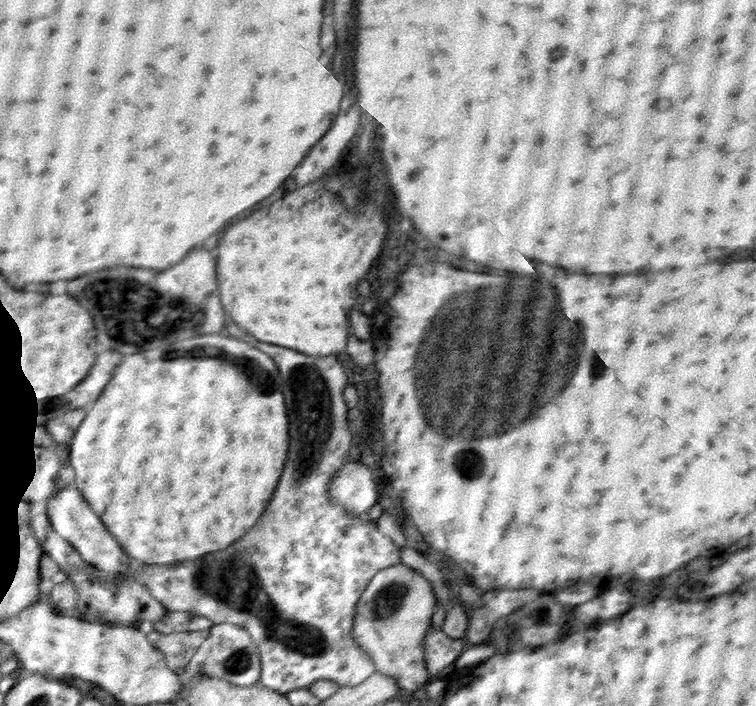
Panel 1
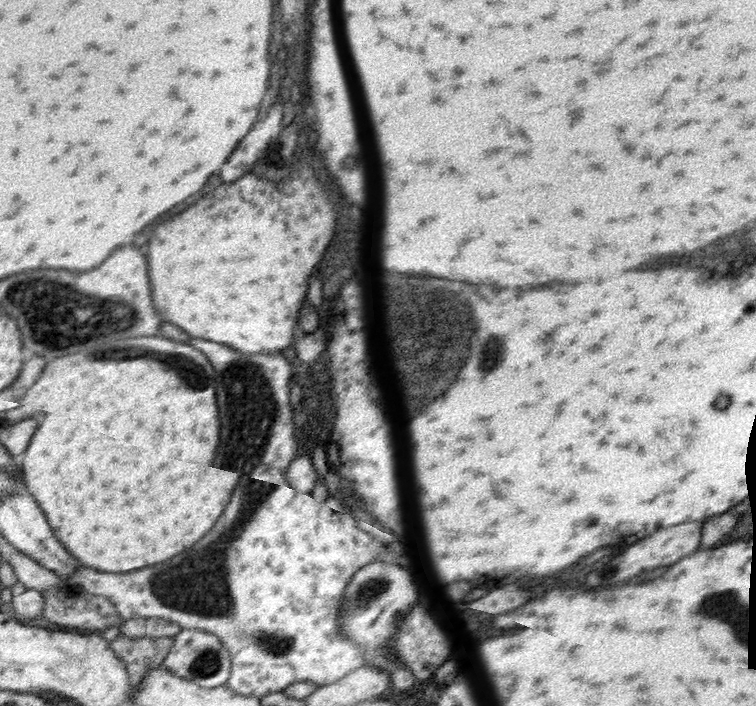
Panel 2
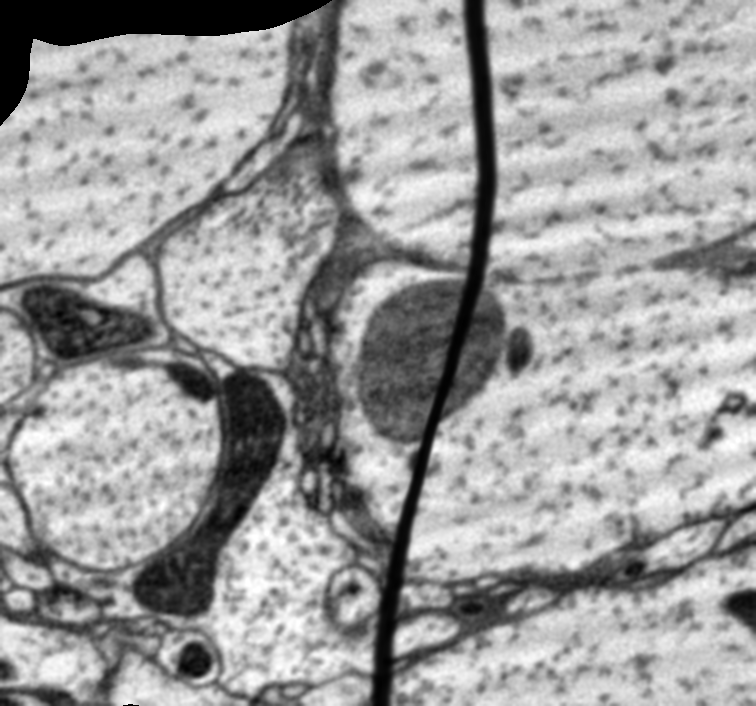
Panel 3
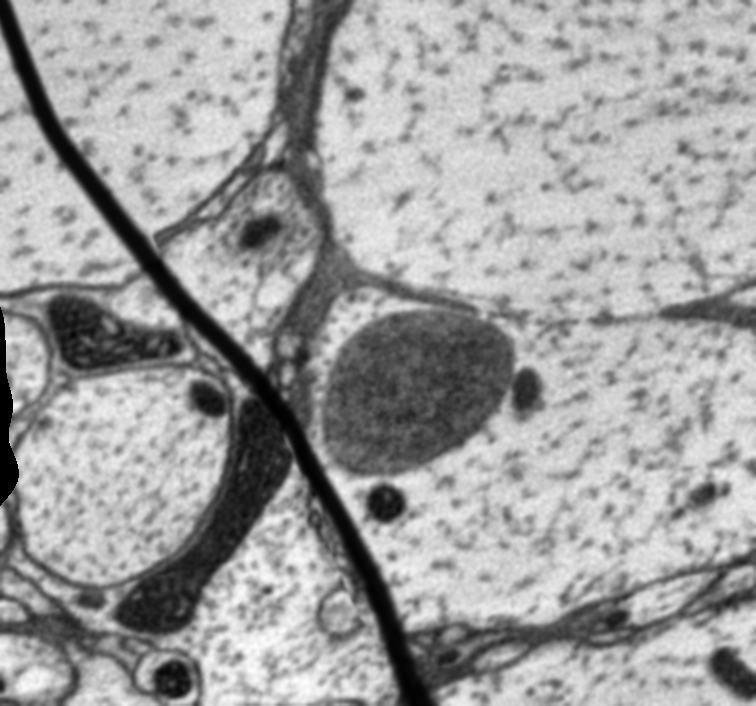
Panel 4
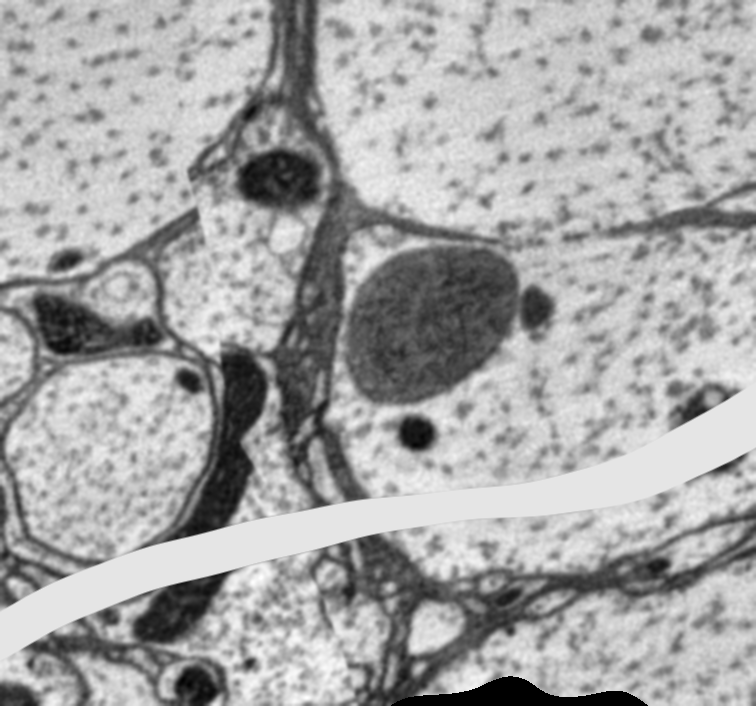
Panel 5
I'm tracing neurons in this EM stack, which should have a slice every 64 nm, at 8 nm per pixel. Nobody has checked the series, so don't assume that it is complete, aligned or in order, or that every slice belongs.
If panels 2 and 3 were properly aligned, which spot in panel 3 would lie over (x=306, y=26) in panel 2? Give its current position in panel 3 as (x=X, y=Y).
(x=322, y=38)

